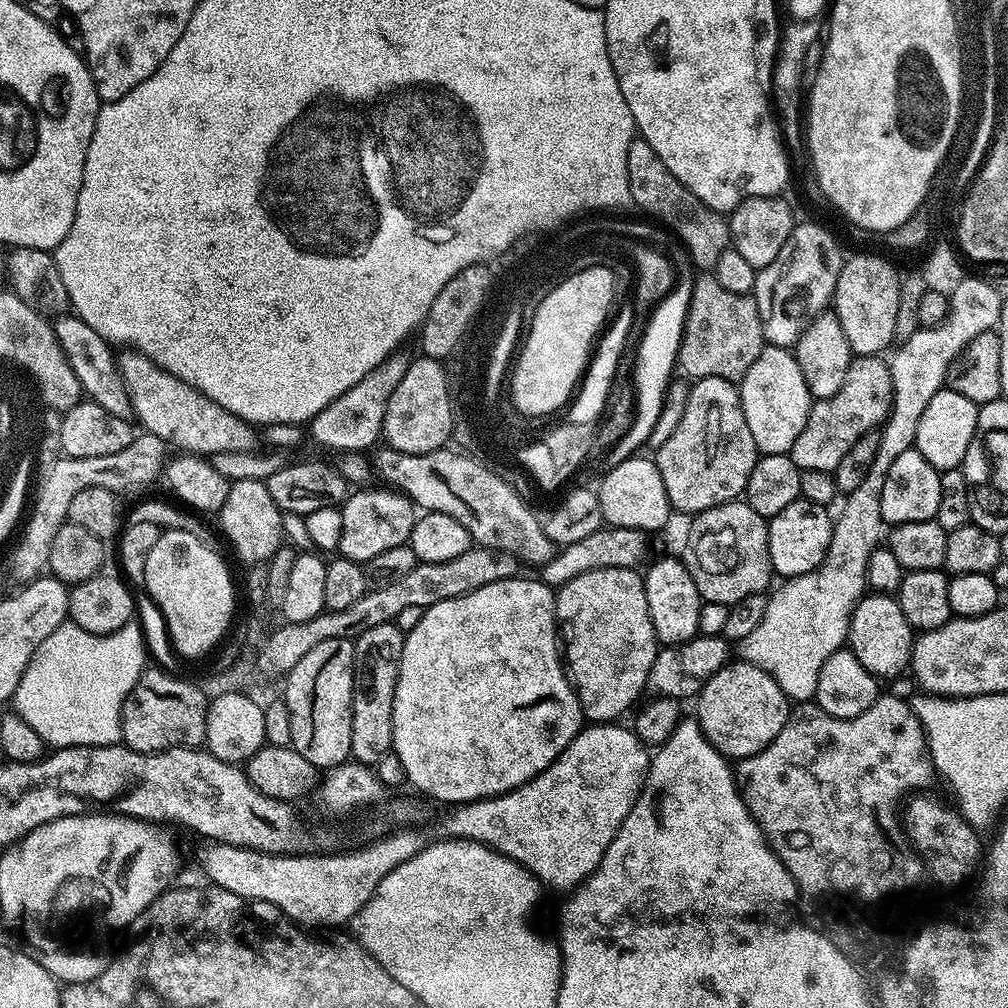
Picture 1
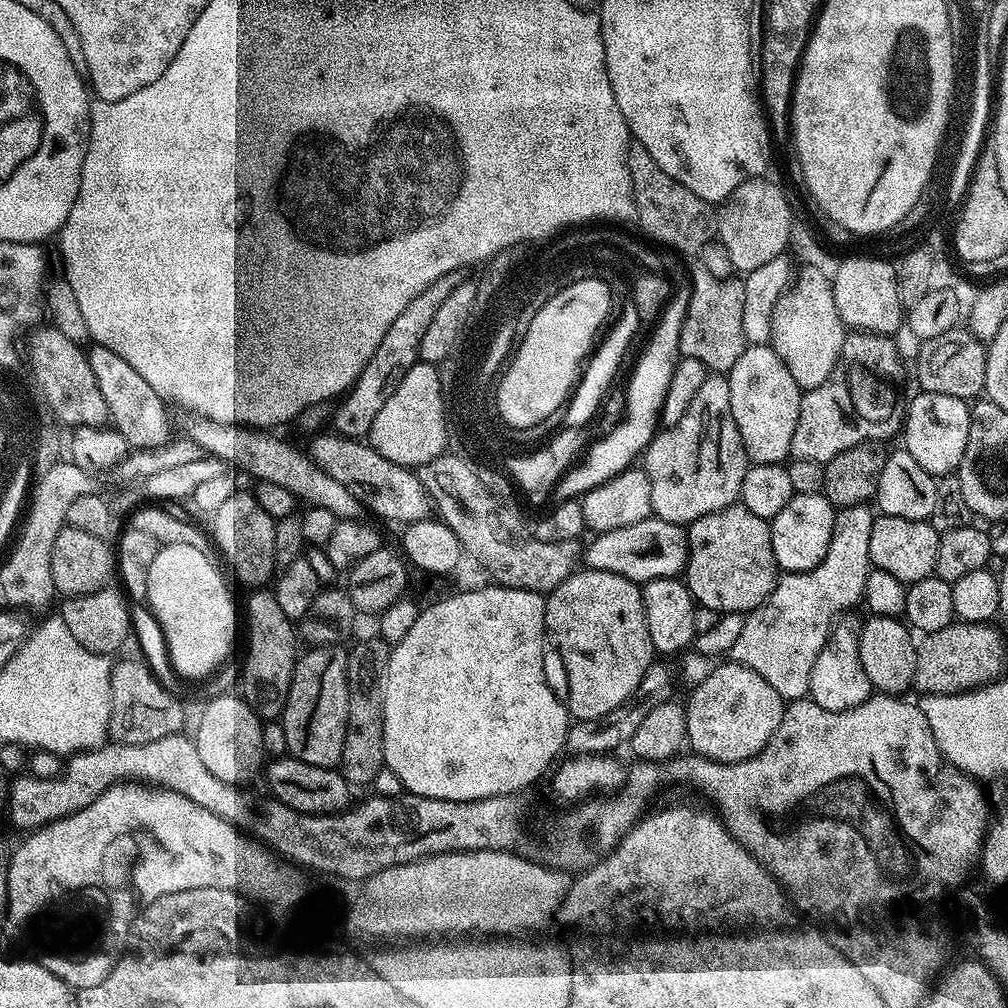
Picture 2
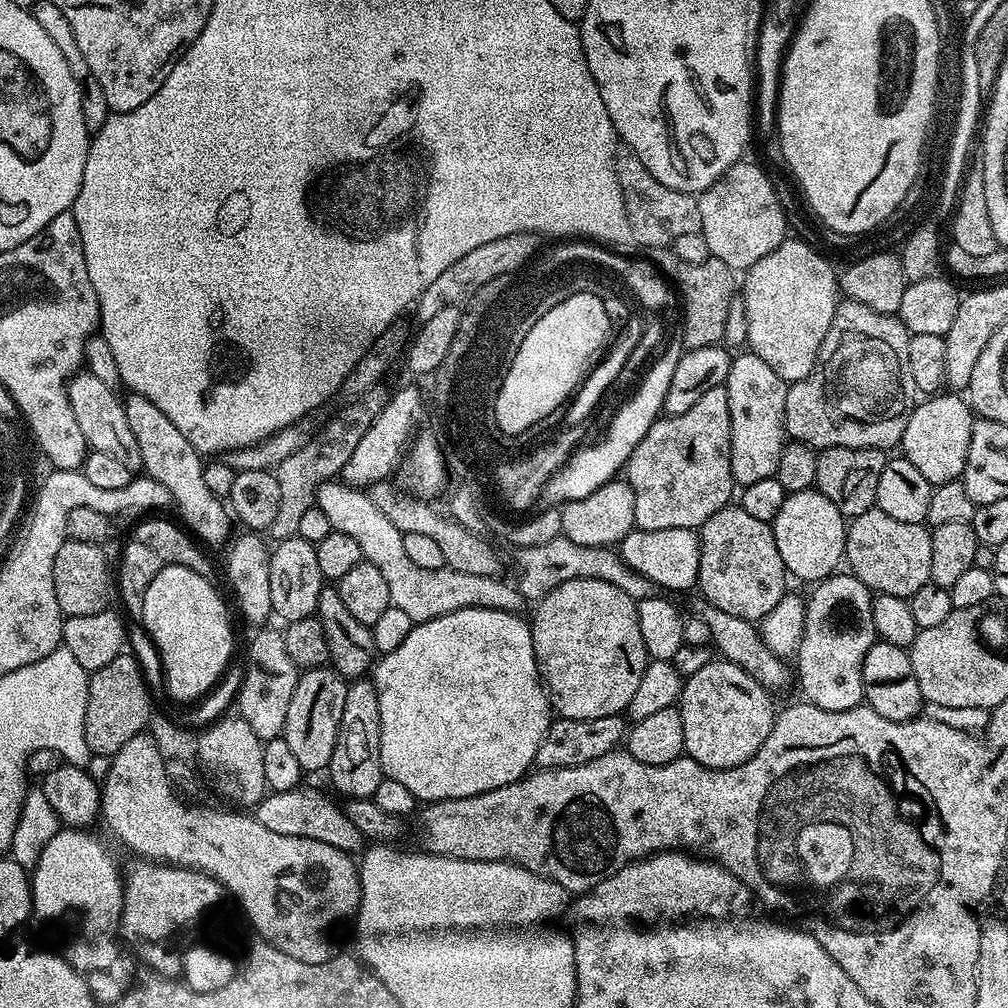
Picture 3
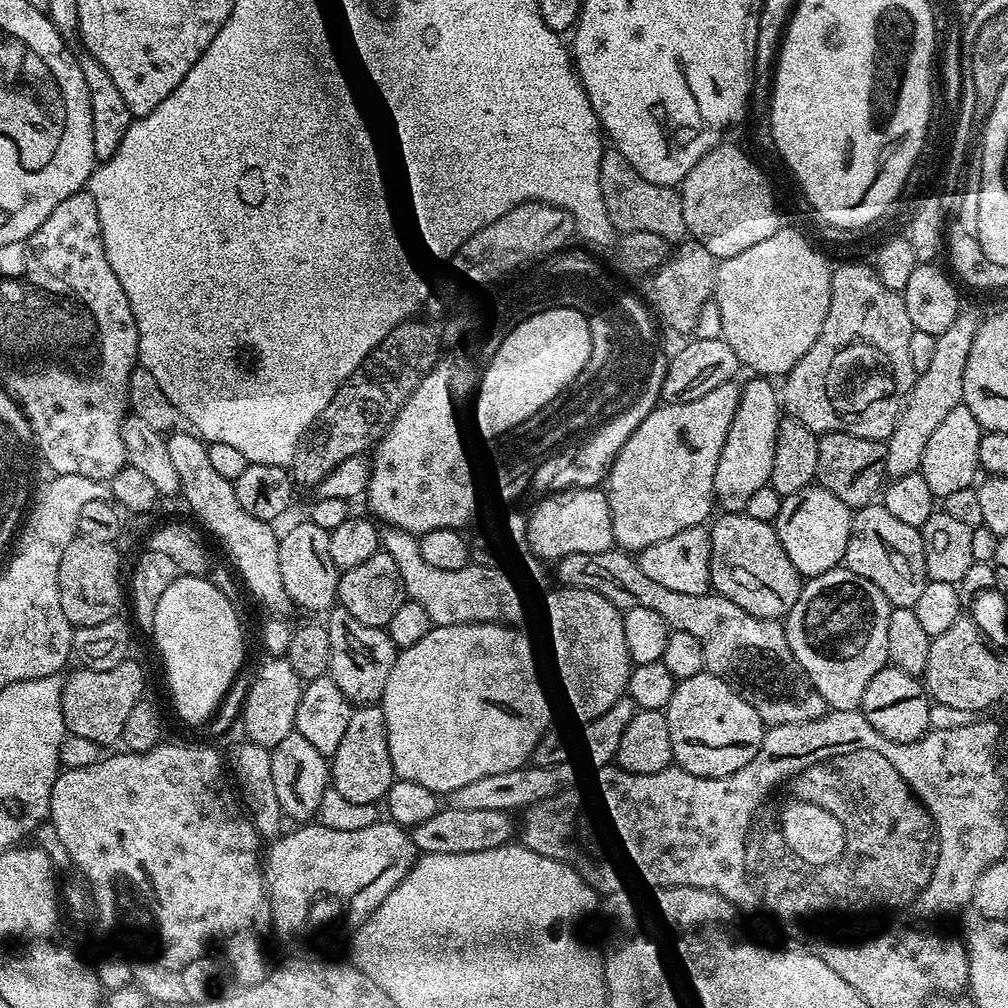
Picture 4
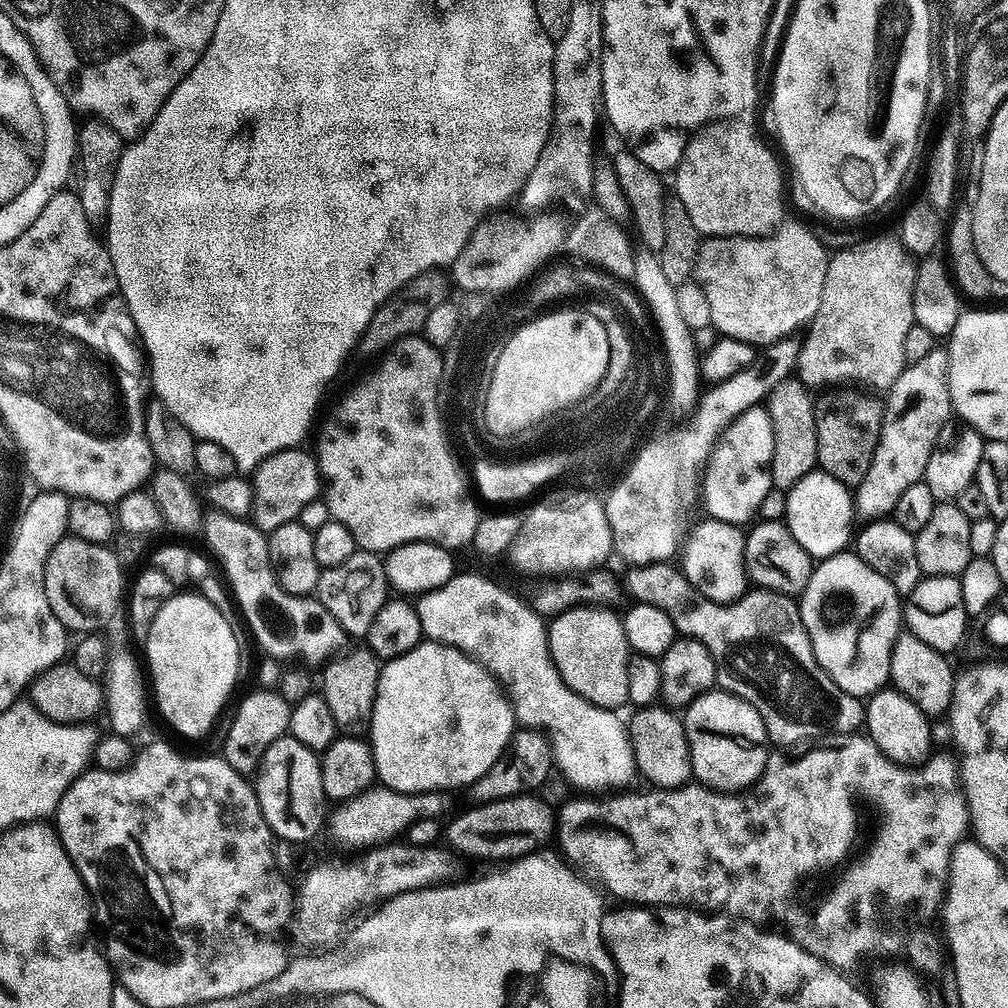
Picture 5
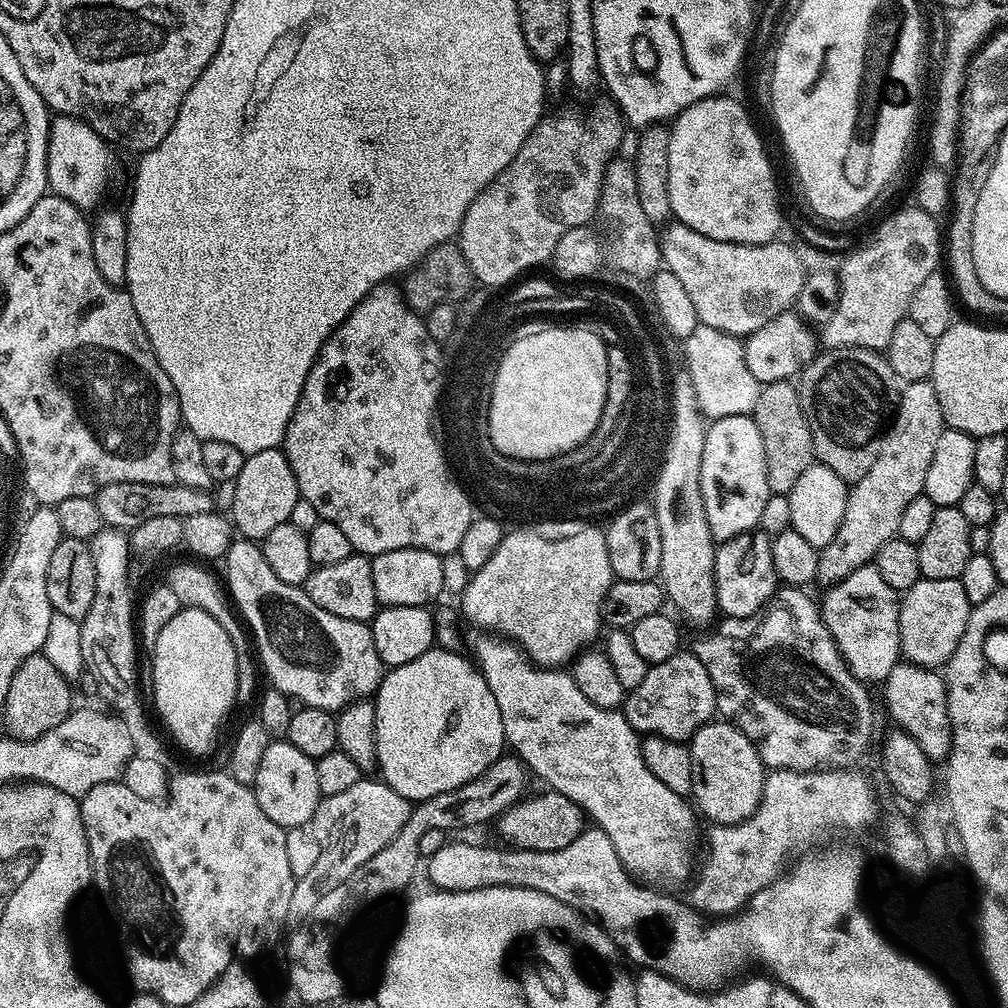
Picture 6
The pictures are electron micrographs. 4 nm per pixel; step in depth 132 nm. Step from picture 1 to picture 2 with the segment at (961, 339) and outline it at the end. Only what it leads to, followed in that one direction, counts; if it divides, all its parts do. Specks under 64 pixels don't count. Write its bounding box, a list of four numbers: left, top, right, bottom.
[731,504,873,701]

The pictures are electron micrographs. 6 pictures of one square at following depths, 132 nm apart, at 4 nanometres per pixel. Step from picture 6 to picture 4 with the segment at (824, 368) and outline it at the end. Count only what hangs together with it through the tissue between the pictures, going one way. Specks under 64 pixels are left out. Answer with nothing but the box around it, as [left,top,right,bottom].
[816,432,886,508]

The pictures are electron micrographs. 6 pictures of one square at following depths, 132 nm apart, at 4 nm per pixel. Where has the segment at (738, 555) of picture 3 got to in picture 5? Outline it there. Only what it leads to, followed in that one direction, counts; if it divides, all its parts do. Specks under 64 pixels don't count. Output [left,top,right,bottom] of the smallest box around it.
[744,520,814,598]

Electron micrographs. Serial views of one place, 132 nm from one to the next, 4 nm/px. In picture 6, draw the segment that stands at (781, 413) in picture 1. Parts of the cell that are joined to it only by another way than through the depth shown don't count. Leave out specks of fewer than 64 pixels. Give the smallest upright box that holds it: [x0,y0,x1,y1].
[700,415,773,542]

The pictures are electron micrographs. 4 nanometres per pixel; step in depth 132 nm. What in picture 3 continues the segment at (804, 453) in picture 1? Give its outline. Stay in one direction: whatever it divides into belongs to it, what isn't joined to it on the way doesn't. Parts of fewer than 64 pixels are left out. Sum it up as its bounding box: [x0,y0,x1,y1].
[784,299,918,450]

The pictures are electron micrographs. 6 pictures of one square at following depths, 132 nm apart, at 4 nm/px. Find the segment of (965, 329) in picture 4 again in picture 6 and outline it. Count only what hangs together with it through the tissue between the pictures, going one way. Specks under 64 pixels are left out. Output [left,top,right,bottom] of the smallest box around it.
[816,379,945,584]

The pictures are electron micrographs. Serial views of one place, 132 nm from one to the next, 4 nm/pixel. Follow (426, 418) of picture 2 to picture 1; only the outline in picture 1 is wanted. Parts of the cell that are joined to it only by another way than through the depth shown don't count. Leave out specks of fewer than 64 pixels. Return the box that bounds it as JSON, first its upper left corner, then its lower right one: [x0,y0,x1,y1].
[382,358,453,454]

